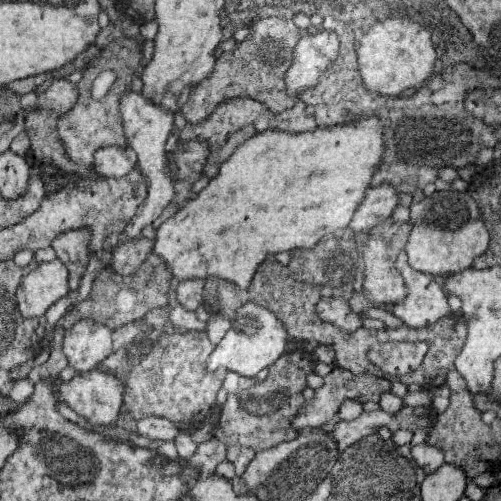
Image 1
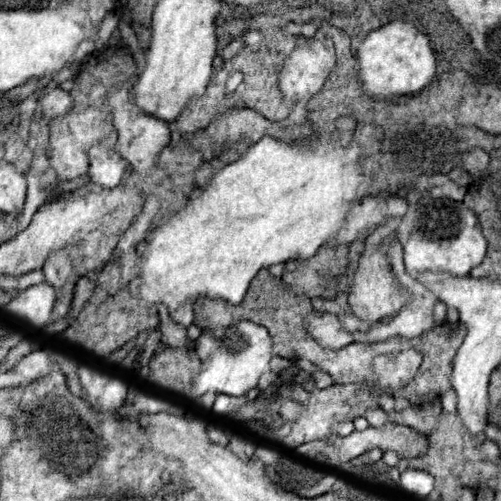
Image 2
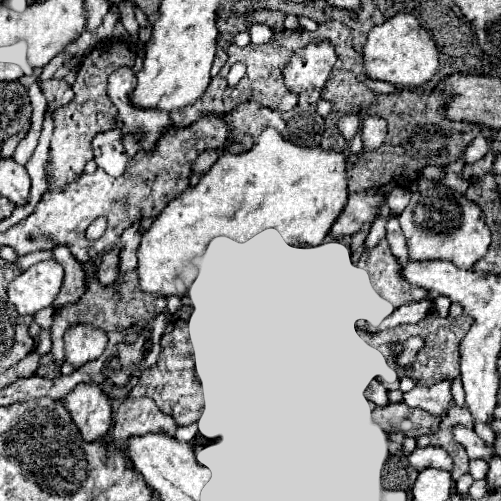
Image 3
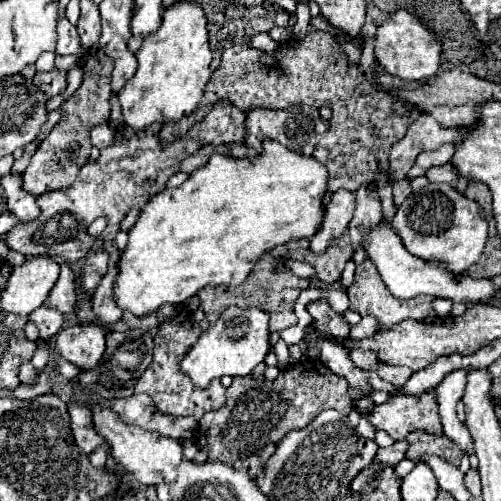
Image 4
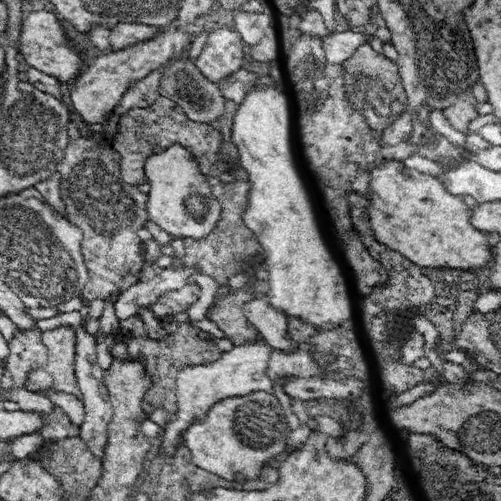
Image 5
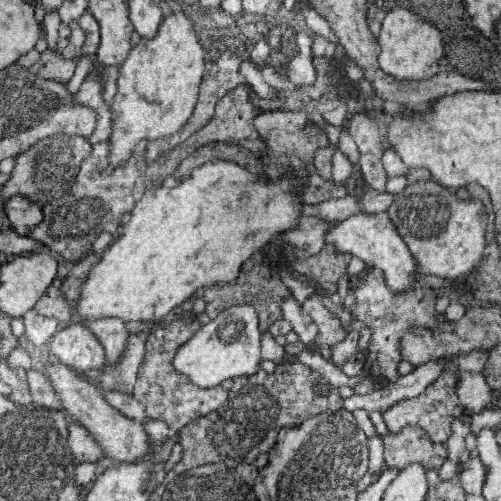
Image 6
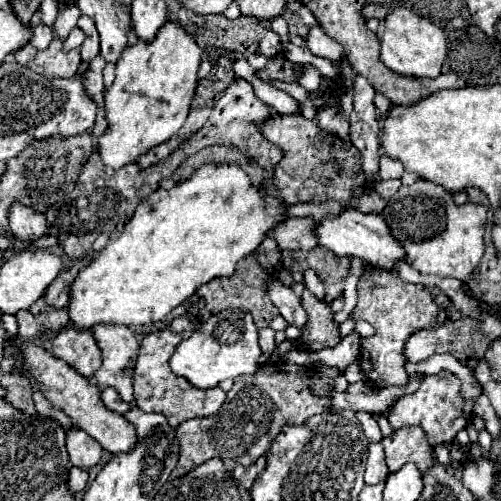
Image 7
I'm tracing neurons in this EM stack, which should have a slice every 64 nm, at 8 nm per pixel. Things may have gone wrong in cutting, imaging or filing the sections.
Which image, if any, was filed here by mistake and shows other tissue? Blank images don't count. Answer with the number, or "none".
none

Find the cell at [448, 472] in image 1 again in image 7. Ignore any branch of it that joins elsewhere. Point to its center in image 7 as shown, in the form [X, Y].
[401, 490]

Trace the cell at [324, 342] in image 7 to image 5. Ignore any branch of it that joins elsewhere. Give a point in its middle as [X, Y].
[172, 302]

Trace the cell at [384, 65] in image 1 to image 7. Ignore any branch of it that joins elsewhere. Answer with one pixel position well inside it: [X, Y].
[413, 46]

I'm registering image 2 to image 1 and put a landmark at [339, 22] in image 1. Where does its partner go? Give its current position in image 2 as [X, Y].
[336, 28]

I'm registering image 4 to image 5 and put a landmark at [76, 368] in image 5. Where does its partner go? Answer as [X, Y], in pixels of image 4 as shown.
[416, 395]

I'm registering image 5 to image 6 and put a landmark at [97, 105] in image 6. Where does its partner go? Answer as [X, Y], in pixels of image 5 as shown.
[417, 147]

